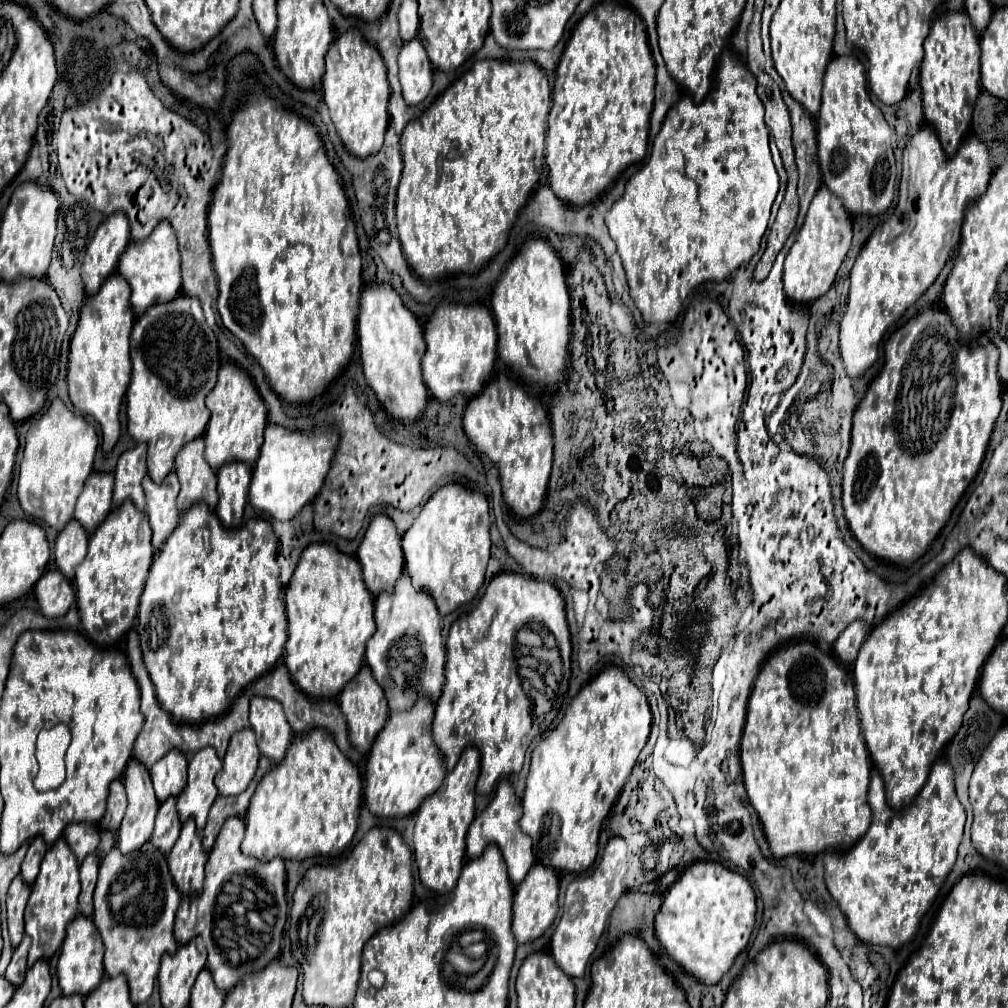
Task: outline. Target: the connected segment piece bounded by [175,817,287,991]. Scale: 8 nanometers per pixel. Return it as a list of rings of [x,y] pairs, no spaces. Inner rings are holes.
[[[229,817],[223,823],[205,865],[203,891],[199,895],[183,895],[175,915],[177,941],[187,943],[195,935],[203,939],[209,953],[207,969],[213,971],[213,979],[223,991],[229,991],[243,975],[263,969],[277,957],[287,919],[285,861],[245,857],[239,851],[243,835],[243,819]]]

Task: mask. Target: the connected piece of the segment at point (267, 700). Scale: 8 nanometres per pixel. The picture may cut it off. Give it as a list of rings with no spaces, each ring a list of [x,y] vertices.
[[[253,697],[249,723],[257,735],[259,751],[269,757],[275,765],[281,763],[293,739],[293,731],[283,715],[281,703],[271,697]]]

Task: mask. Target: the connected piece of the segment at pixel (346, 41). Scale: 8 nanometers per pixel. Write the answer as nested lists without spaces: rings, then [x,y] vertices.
[[[349,29],[331,43],[325,55],[325,63],[327,67],[323,75],[323,99],[329,107],[331,121],[347,151],[363,159],[383,145],[383,135],[389,123],[389,83],[385,63],[379,51],[357,29]]]

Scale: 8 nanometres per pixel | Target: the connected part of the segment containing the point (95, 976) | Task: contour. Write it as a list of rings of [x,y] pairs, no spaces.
[[[77,915],[71,925],[67,927],[65,941],[61,945],[61,955],[57,963],[57,977],[59,977],[59,987],[63,989],[65,995],[69,993],[79,993],[79,995],[89,995],[99,981],[103,979],[103,943],[99,937],[99,931],[95,929],[93,921],[85,915]]]

